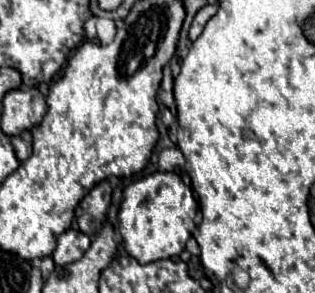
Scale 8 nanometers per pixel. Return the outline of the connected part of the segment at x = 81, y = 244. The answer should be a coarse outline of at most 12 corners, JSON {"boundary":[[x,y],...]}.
{"boundary":[[65,231],[53,251],[55,265],[83,257],[89,237],[81,231]]}

